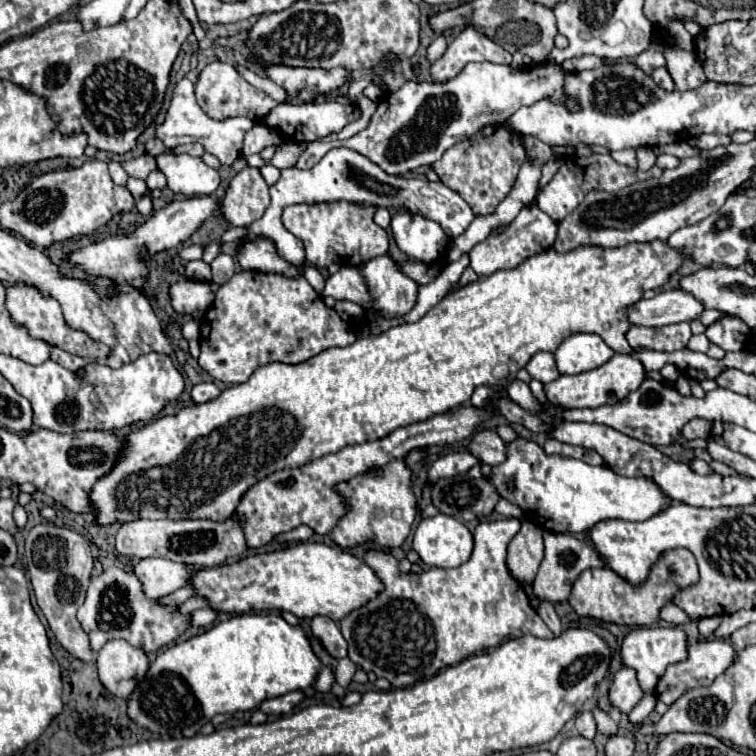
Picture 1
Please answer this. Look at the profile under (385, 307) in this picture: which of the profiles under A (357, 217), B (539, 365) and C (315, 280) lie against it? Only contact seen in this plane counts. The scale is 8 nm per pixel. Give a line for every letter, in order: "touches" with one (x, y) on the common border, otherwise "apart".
A: touches (371, 257)
B: apart
C: apart

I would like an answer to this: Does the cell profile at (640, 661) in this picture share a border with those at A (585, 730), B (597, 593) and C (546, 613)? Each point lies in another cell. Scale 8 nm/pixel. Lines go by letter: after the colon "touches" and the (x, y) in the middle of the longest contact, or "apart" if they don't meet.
A: apart
B: touches (639, 626)
C: apart

